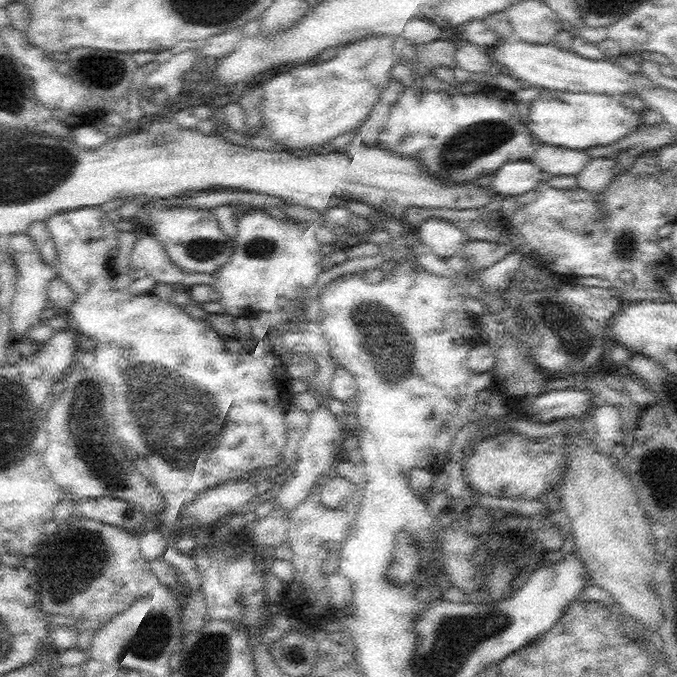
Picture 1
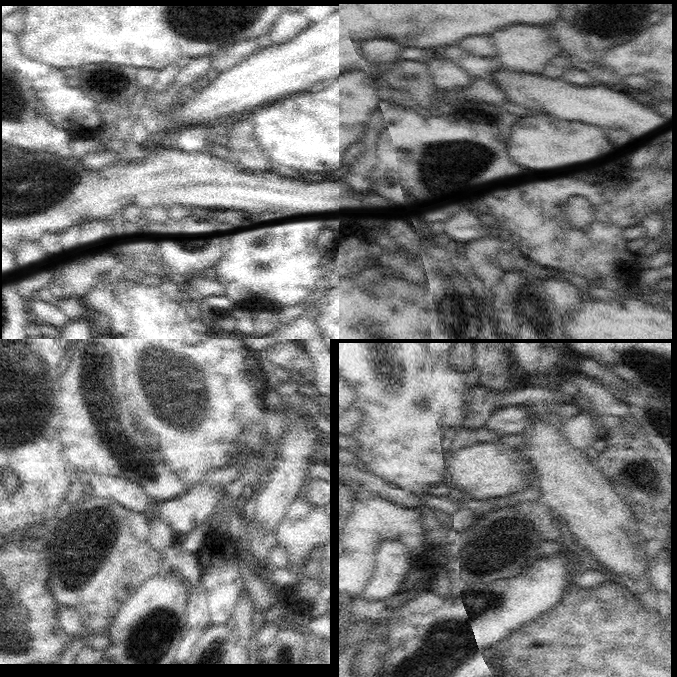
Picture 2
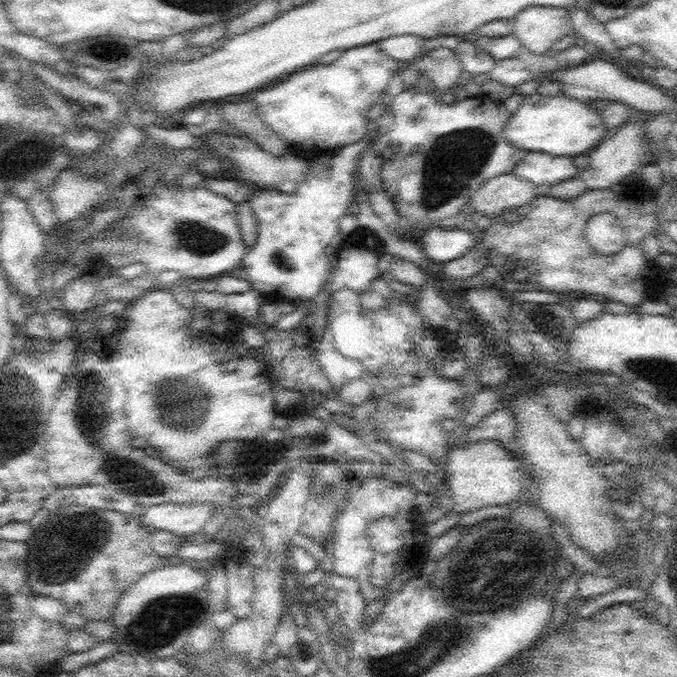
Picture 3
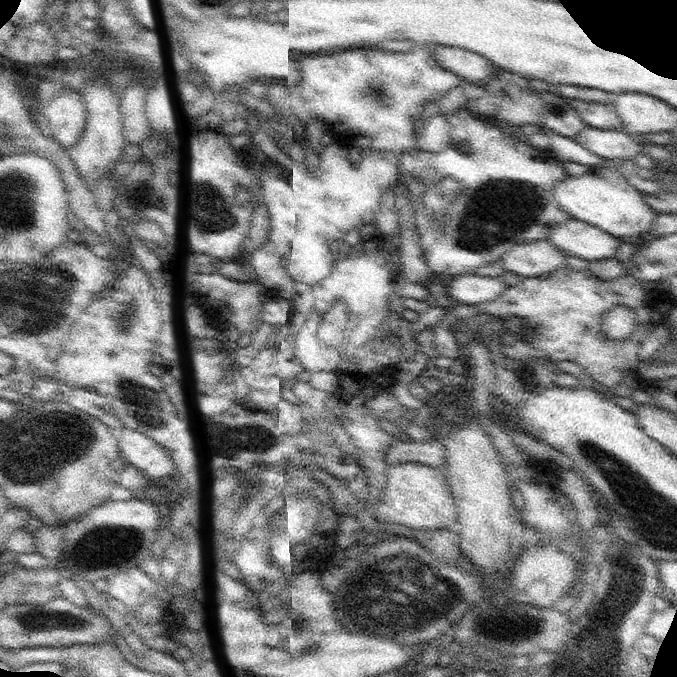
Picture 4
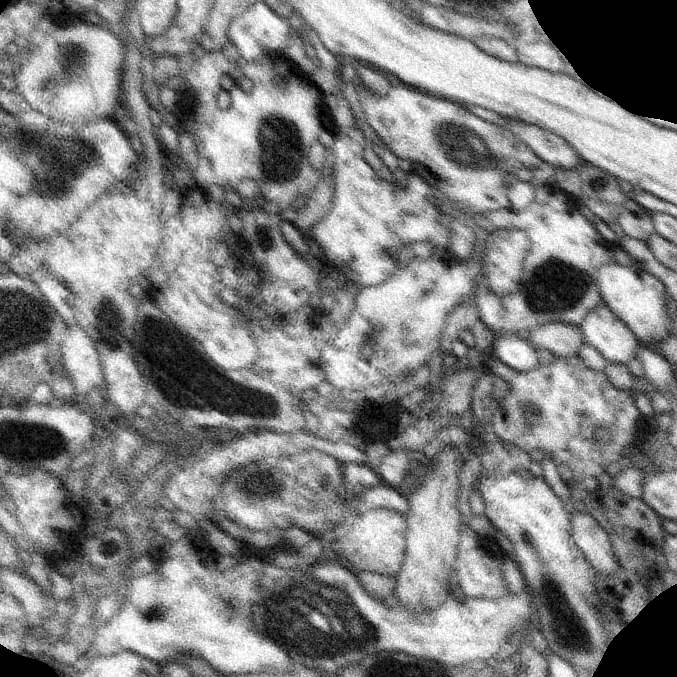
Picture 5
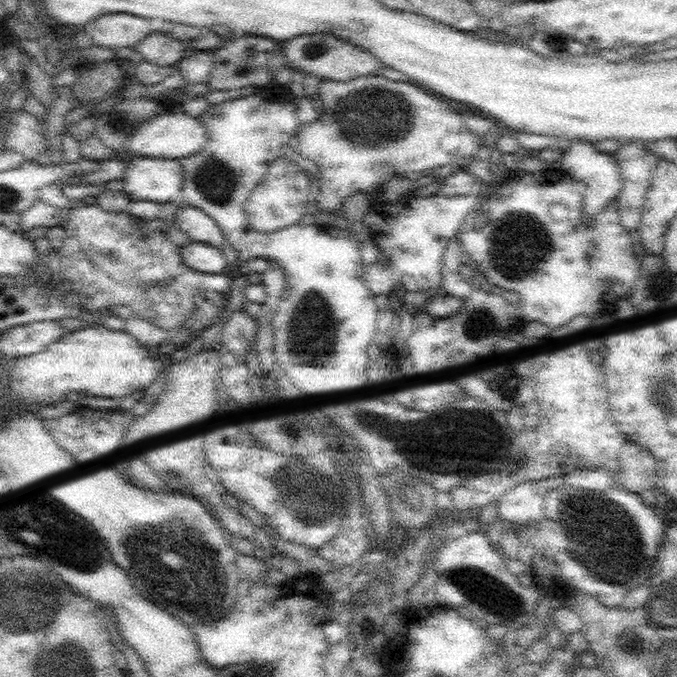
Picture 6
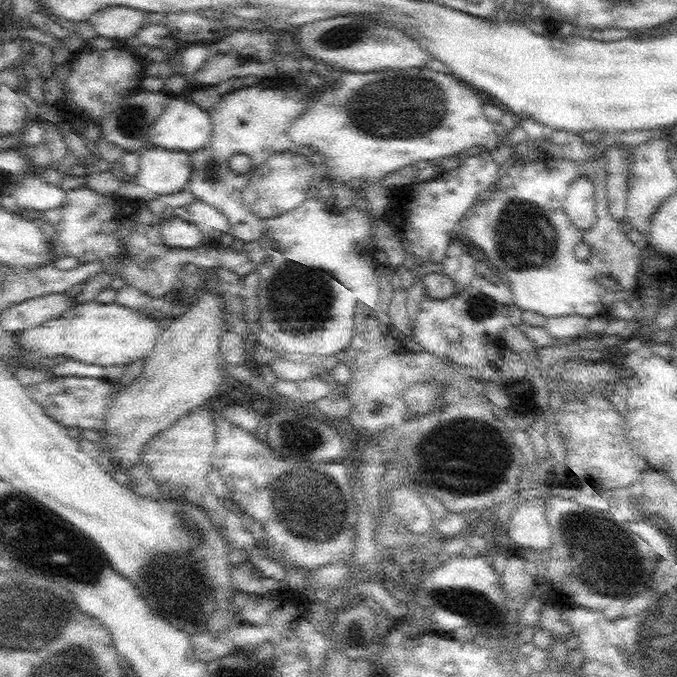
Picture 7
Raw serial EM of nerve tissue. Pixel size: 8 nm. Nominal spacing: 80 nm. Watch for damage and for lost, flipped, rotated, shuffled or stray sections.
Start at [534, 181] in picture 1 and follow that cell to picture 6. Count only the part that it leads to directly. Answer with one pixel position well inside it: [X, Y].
[200, 227]

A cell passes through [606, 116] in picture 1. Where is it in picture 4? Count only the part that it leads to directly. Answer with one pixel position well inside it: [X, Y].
[603, 199]

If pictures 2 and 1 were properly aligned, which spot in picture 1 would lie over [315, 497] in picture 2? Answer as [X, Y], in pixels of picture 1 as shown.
[332, 497]

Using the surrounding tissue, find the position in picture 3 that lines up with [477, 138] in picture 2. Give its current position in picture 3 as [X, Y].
[489, 124]

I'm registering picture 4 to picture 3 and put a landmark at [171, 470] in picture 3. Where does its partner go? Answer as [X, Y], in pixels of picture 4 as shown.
[171, 408]

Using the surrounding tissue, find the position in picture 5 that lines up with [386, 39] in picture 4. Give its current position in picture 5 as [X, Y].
[489, 107]

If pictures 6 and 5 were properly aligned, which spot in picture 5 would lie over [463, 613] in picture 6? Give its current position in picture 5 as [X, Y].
[42, 475]

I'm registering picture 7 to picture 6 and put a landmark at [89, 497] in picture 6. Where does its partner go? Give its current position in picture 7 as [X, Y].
[91, 513]

